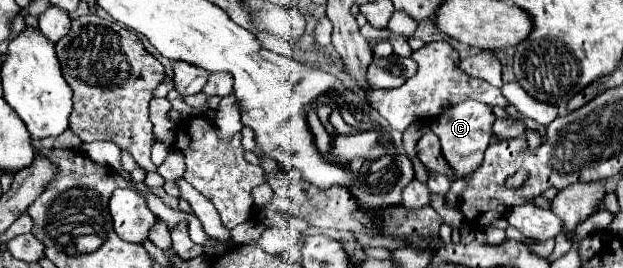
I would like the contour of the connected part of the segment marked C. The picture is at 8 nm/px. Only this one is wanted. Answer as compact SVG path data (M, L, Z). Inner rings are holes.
M465 101L465 103L457 103L457 107L449 107L449 109L441 111L441 115L431 123L431 131L441 141L443 157L453 167L457 177L465 177L481 165L483 153L493 139L491 127L493 127L495 119L497 119L495 113L491 111L491 107L485 107L485 103Z

